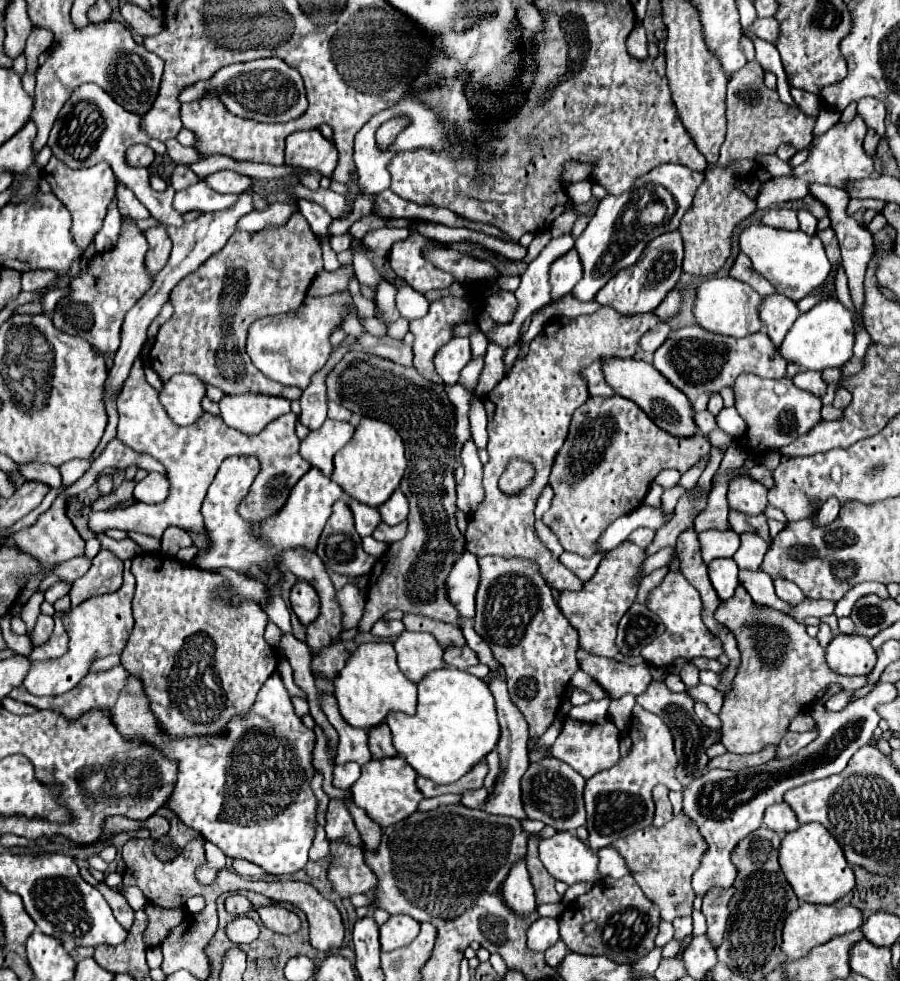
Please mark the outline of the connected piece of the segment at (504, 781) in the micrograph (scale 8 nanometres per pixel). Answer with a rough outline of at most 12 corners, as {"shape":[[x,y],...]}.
{"shape":[[504,677],[496,699],[500,773],[482,805],[490,815],[524,819],[520,779],[528,761],[528,725],[510,701]]}

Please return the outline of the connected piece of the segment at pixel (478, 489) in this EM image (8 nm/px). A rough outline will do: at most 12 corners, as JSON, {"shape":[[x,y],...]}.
{"shape":[[472,439],[462,445],[466,475],[458,483],[458,509],[474,513],[484,498],[483,465]]}

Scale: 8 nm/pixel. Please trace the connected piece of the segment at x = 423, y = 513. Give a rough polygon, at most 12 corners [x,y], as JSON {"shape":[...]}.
{"shape":[[364,351],[328,401],[390,423],[408,533],[376,561],[358,629],[392,609],[458,625],[456,409],[444,383]]}

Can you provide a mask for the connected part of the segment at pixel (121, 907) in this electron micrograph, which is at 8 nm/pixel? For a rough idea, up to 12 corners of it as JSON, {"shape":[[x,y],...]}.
{"shape":[[104,882],[97,888],[116,920],[129,931],[134,910],[124,896]]}

